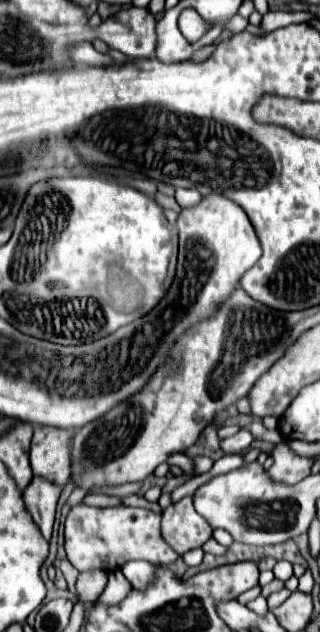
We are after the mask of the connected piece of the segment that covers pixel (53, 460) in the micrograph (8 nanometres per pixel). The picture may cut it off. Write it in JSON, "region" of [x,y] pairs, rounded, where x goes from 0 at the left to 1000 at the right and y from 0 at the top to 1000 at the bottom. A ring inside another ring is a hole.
{"region":[[[109,676],[97,698],[97,739],[116,755],[141,755],[153,764],[203,771],[222,755],[216,695],[228,682]]]}

